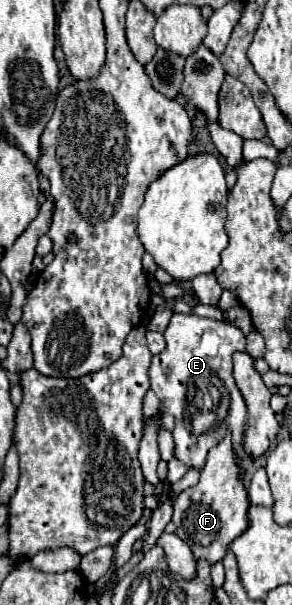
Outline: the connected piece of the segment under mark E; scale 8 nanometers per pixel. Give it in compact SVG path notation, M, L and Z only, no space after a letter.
M173 314L165 336L167 348L151 360L151 388L161 400L159 412L175 418L175 458L187 468L203 470L207 452L221 442L227 432L233 434L235 452L241 452L243 446L247 406L231 376L231 356L235 352L245 352L245 336L229 322L217 322L195 314Z

